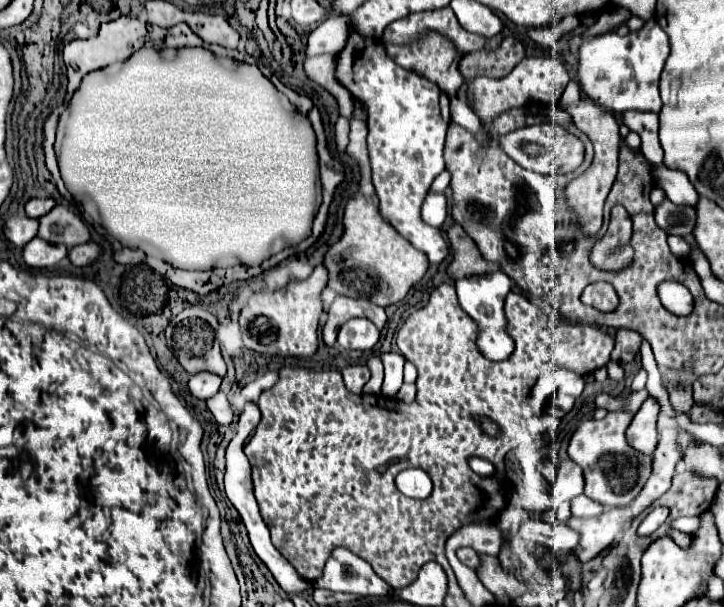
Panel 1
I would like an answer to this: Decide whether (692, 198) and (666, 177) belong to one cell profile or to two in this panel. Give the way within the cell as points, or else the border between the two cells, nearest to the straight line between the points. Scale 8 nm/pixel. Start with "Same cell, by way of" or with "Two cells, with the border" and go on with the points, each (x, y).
Same cell, by way of (679, 183)

